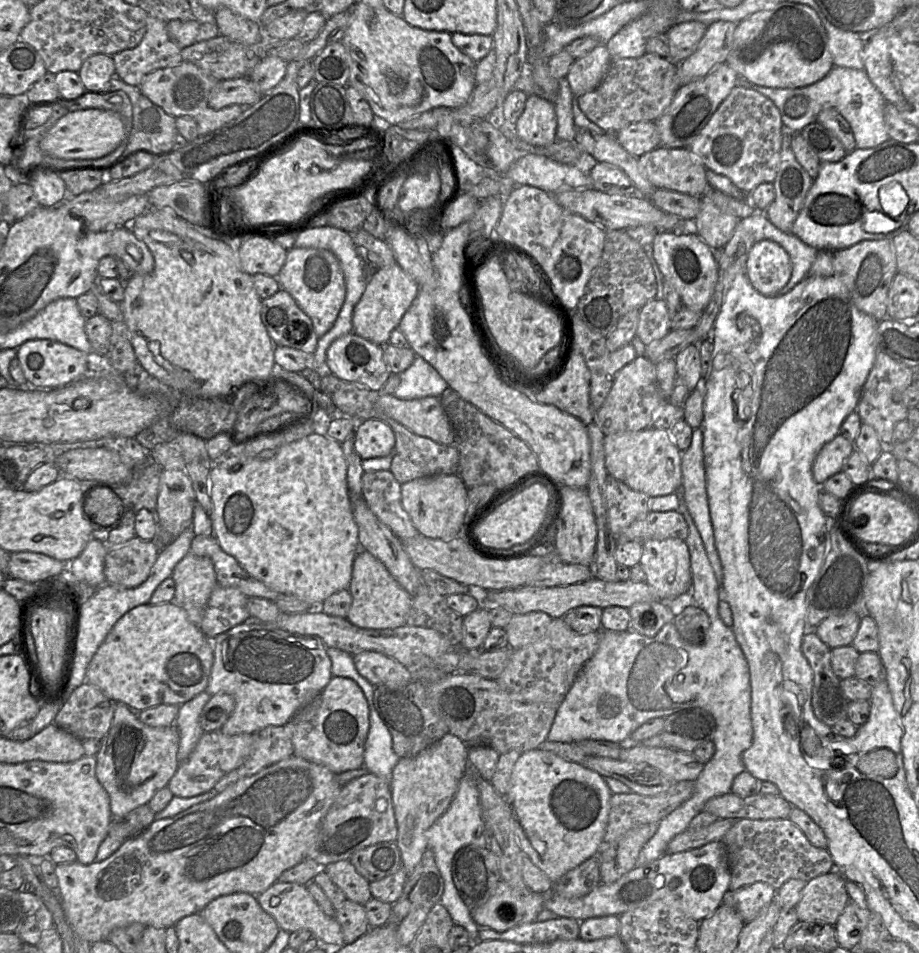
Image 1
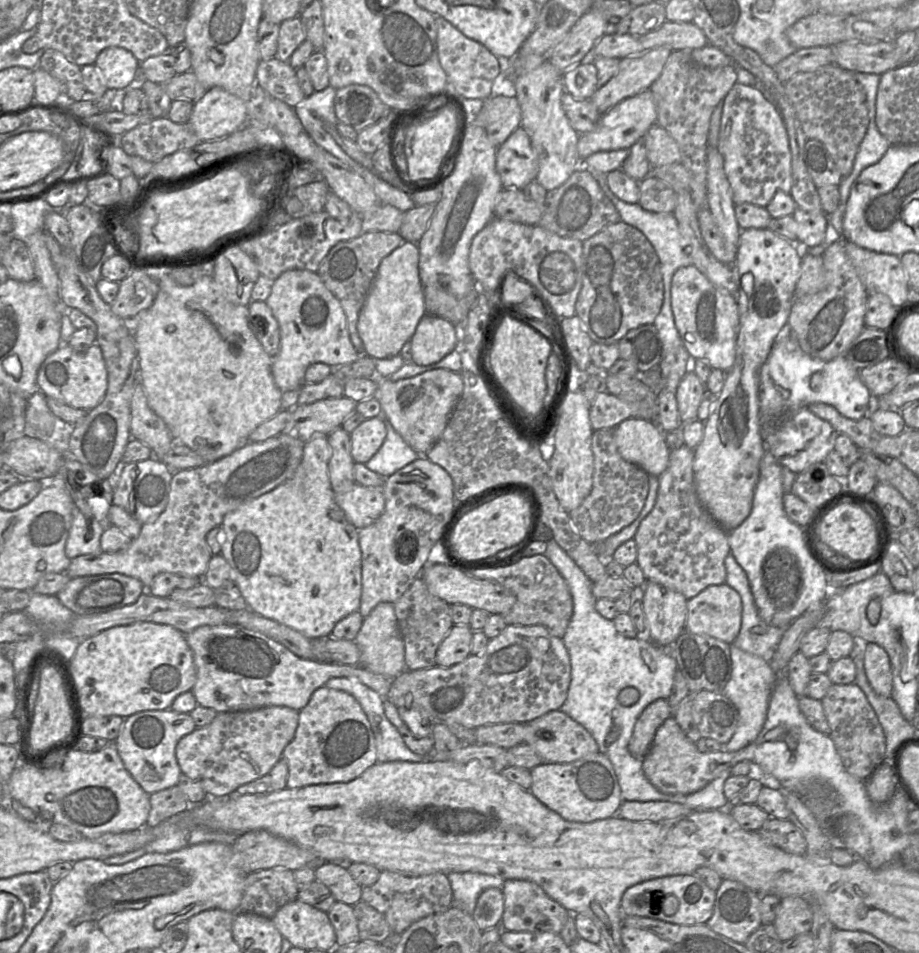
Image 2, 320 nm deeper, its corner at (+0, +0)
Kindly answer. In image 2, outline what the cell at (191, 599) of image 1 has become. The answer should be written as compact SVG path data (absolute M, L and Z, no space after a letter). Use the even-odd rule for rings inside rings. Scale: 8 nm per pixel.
M172 709L140 711L124 719L113 743L131 776L148 794L152 794L177 785L182 772L176 759L176 745L182 737L195 729L196 725L190 713L178 713Z

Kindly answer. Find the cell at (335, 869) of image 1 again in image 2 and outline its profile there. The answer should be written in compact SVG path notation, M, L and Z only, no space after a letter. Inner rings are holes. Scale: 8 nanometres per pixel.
M327 862L314 868L316 880L331 891L336 901L354 906L361 900L363 887L348 872L346 864Z

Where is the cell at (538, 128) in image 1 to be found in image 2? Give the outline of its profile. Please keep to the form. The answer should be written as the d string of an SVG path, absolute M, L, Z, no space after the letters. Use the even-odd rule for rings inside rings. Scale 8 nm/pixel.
M523 127L516 128L497 148L496 171L503 188L522 190L538 173L538 160Z

